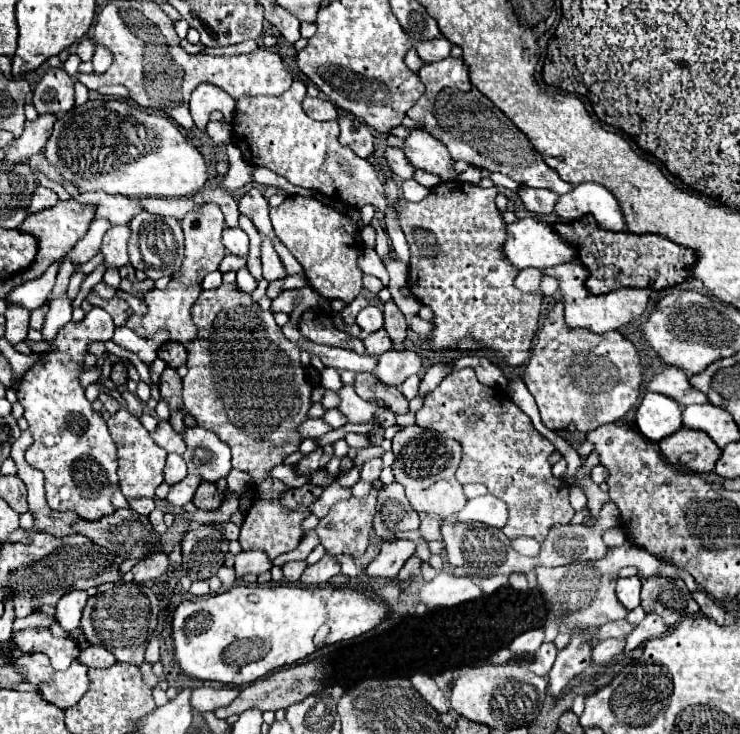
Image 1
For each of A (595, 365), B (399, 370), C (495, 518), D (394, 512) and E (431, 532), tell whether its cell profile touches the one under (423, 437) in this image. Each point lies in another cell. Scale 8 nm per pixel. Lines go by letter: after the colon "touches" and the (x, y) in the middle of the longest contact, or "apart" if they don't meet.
A: apart
B: apart
C: touches (458, 510)
D: touches (406, 496)
E: touches (436, 516)

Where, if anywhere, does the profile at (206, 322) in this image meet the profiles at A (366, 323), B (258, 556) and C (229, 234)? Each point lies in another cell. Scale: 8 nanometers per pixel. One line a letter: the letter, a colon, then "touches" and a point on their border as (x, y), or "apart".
A: apart
B: touches (262, 551)
C: apart

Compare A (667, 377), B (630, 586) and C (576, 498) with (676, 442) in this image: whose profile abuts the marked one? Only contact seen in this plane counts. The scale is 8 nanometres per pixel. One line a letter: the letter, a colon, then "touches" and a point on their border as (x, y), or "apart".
A: apart
B: apart
C: apart

